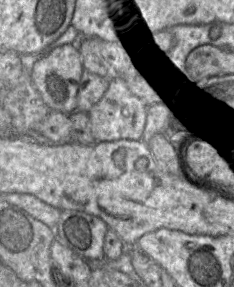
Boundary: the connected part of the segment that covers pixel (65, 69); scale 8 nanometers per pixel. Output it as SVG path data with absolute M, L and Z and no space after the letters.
M68 43L54 48L48 55L35 62L31 77L34 86L50 110L71 114L77 110L77 95L83 71L78 43Z

